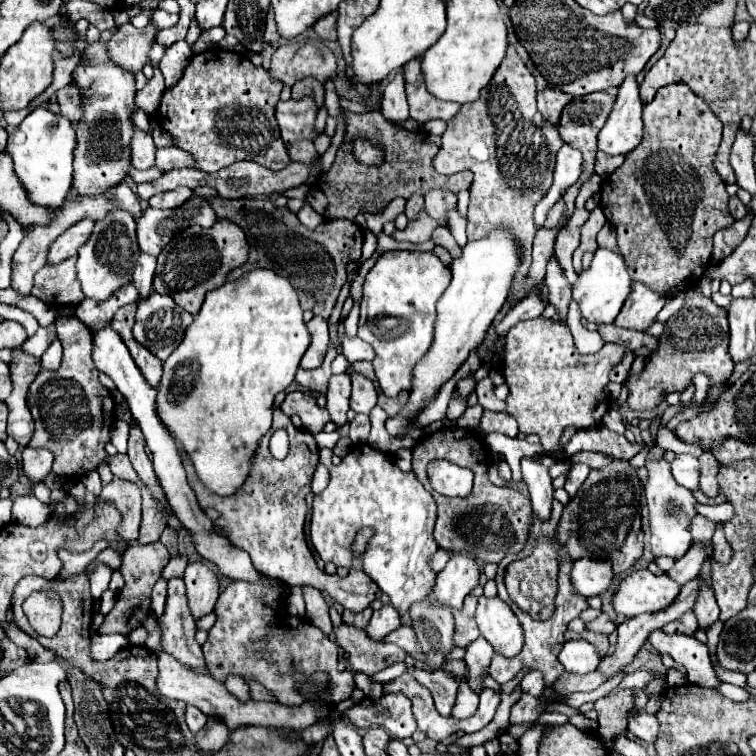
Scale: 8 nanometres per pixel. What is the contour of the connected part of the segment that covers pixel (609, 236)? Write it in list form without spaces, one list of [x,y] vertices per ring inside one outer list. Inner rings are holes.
[[[606,223],[604,227],[599,231],[596,240],[599,247],[612,249],[612,251],[619,252],[616,233],[611,227],[610,223]]]

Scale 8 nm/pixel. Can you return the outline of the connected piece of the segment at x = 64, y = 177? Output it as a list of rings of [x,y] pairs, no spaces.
[[[40,107],[32,111],[10,135],[6,153],[14,159],[14,171],[28,191],[30,199],[44,207],[62,207],[64,197],[72,187],[72,151],[76,147],[76,133],[68,119],[54,115],[52,111]]]

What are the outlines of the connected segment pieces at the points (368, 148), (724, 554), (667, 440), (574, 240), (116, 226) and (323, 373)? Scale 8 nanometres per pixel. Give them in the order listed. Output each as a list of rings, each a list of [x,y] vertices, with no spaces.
[[[366,139],[354,141],[354,155],[364,165],[378,165],[382,161],[382,153],[376,147],[372,147]]]
[[[716,523],[712,541],[714,541],[714,559],[716,559],[716,563],[730,563],[734,551],[732,551],[732,547],[728,545],[728,541],[726,541],[726,537],[724,537],[724,527],[722,527],[722,523]]]
[[[660,426],[657,431],[656,444],[666,451],[672,451],[675,454],[689,453],[696,457],[702,455],[703,451],[700,447],[682,443],[674,433],[666,428]]]
[[[576,209],[574,215],[570,217],[570,221],[568,221],[568,227],[564,227],[558,233],[556,243],[554,243],[554,255],[556,255],[558,263],[562,265],[566,278],[571,285],[578,279],[578,275],[572,265],[572,255],[576,251],[576,247],[580,245],[580,227],[584,225],[582,215],[588,215],[588,211],[586,209]]]
[[[114,211],[108,215],[108,219],[96,221],[96,227],[78,251],[78,263],[76,263],[76,275],[82,285],[82,293],[88,299],[106,301],[110,295],[114,295],[120,287],[132,283],[132,273],[136,267],[136,259],[140,257],[140,247],[136,241],[136,221],[126,211]]]
[[[330,345],[328,347],[328,353],[324,357],[324,363],[318,367],[318,369],[312,369],[312,371],[306,371],[306,369],[298,369],[296,373],[296,383],[300,383],[306,391],[310,393],[326,393],[326,387],[328,387],[328,379],[332,375],[330,371],[330,363],[334,361],[334,357],[338,355],[338,351]]]

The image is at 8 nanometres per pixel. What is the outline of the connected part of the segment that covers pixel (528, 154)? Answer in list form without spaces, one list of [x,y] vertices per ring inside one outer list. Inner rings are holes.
[[[508,47],[504,63],[480,91],[480,97],[448,121],[442,145],[434,157],[434,169],[470,169],[474,181],[470,187],[470,225],[468,239],[482,239],[492,227],[508,225],[524,243],[524,267],[516,281],[522,283],[530,265],[530,247],[536,235],[532,211],[552,185],[552,171],[558,149],[564,141],[558,129],[548,123],[536,109],[536,79],[514,47]]]

